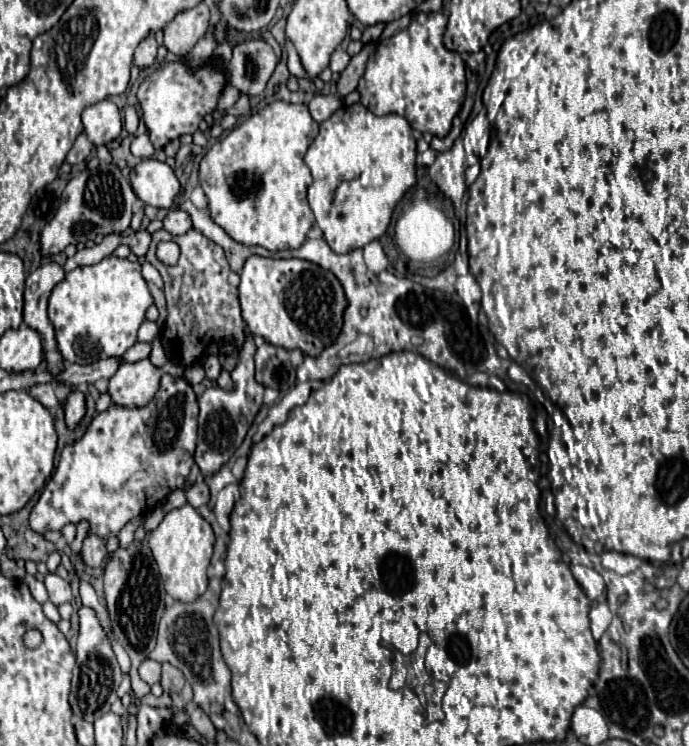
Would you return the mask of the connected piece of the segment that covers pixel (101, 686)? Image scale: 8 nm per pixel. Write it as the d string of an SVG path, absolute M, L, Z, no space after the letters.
M82 605L78 609L80 617L80 633L76 641L76 669L72 677L72 691L70 691L70 705L74 713L86 721L96 721L106 711L110 711L110 705L116 701L116 691L122 681L122 671L116 661L116 655L112 651L110 637L106 635L104 627L100 625L100 619L94 609Z

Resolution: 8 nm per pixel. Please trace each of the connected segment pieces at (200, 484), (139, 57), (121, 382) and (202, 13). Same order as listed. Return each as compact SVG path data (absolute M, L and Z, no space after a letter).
M198 479L198 481L186 491L186 497L188 497L188 503L190 503L194 509L198 509L200 505L206 505L206 503L208 503L208 499L210 499L210 489L208 489L208 485L206 485L202 479Z
M150 33L146 39L140 41L140 45L136 47L136 53L134 53L134 63L138 67L148 67L154 63L156 59L156 49L158 49L158 43L156 43L156 37L154 33Z
M150 359L124 363L110 379L108 393L112 395L112 403L126 407L144 407L158 391L160 377L162 369L154 367Z
M200 1L192 9L180 11L166 27L164 27L164 45L168 51L186 57L188 51L196 45L196 41L206 33L210 25L210 9L206 1Z

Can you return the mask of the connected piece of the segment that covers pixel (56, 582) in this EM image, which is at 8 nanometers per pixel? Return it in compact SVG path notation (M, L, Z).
M48 573L44 585L46 585L46 589L48 589L50 601L52 601L56 607L62 605L62 603L70 603L70 601L72 601L72 589L70 589L70 583L64 581L62 577L58 577L56 573Z

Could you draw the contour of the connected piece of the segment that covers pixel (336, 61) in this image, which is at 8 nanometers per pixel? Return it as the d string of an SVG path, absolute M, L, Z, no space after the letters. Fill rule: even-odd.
M338 47L338 49L332 53L332 57L330 57L330 69L332 69L332 73L344 71L344 67L348 65L348 61L350 61L350 55L348 55L344 49Z

